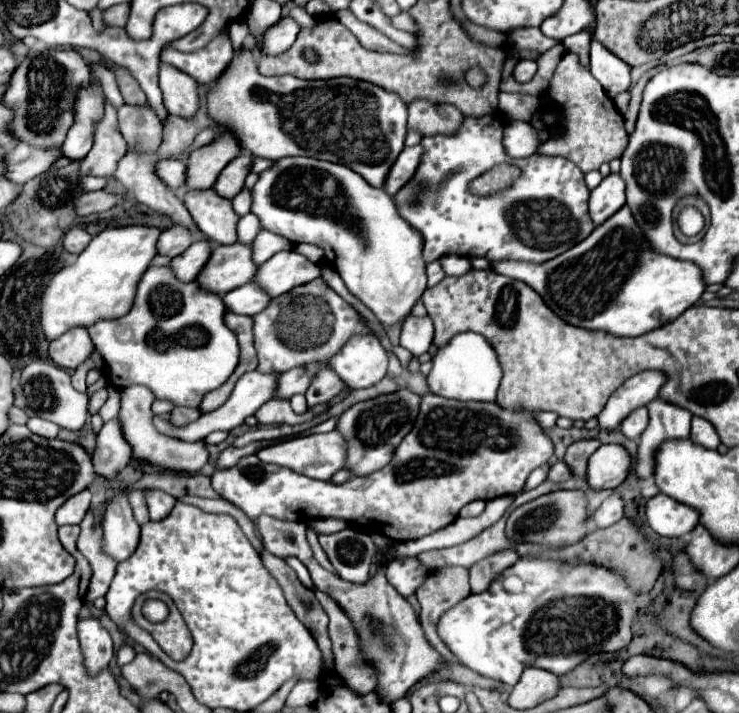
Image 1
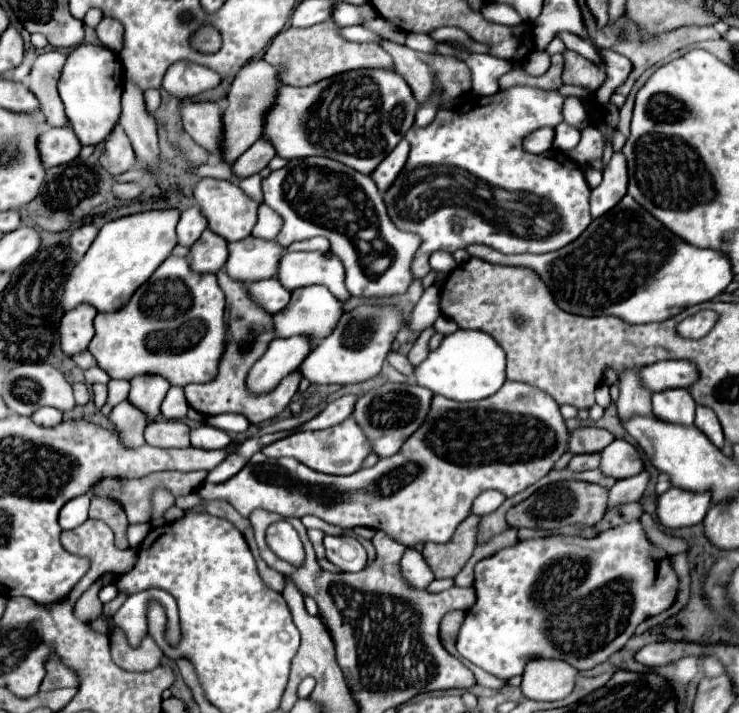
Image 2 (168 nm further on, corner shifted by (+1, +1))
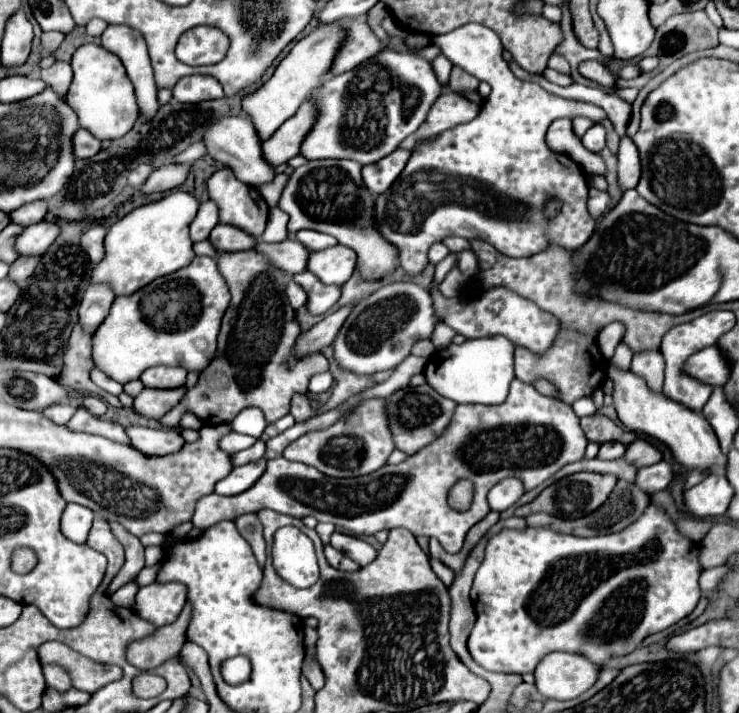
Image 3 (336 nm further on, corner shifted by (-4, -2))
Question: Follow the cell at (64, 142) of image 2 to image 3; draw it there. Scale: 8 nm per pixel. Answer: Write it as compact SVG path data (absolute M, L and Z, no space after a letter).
M85 129L77 131L73 135L71 143L73 143L75 159L89 159L89 157L93 157L101 149L101 141L95 139L93 135L89 135L89 131L85 131Z

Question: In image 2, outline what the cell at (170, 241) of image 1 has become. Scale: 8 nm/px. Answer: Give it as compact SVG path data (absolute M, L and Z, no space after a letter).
M192 206L192 208L184 210L182 216L180 216L180 222L178 222L178 228L176 228L178 244L192 246L200 238L202 230L206 226L208 226L208 222L204 220L204 214L200 212L198 206Z

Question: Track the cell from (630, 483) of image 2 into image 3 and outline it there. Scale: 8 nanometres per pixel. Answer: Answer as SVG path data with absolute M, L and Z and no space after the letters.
M659 461L655 465L649 465L649 467L643 467L637 477L635 477L635 485L645 491L647 495L653 495L657 491L663 491L673 479L673 473L671 473L671 465L665 463L665 461Z

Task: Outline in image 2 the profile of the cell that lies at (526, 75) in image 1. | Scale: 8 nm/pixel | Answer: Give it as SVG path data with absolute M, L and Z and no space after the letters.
M542 50L532 52L524 62L524 70L532 76L542 76L548 68L550 68L550 56L548 52L542 52Z

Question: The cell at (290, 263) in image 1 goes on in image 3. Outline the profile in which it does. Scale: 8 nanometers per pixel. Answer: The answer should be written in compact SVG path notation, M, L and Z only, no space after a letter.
M335 245L329 249L313 251L307 259L307 271L311 271L317 279L321 279L321 283L341 287L353 275L355 259L357 257L353 249Z

